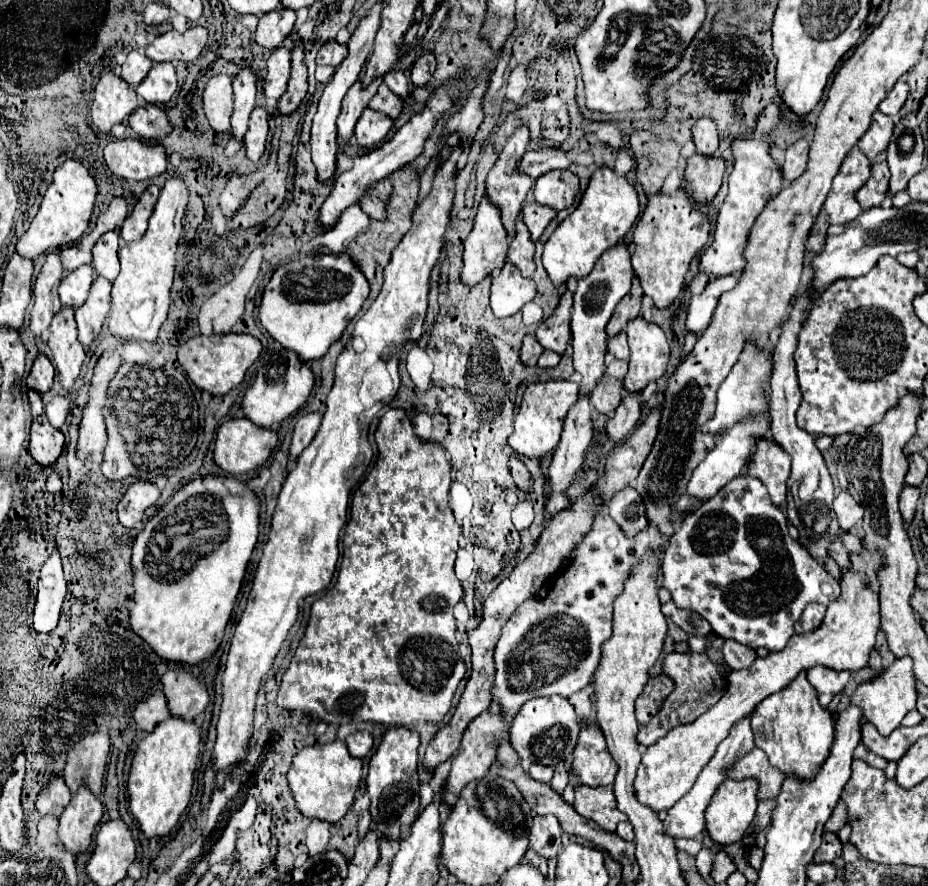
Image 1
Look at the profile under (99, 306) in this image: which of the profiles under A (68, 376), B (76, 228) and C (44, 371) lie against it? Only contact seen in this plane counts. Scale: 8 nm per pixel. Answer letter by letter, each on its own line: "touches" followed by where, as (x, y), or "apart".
A: touches (77, 330)
B: apart
C: apart

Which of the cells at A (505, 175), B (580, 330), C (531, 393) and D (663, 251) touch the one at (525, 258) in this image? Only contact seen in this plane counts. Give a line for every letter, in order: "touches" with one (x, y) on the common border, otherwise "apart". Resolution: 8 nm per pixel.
A: touches (515, 230)
B: apart
C: apart
D: apart

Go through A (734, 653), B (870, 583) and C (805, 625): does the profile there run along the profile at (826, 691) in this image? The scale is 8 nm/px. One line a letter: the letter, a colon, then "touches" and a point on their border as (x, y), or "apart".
A: apart
B: touches (829, 667)
C: apart

